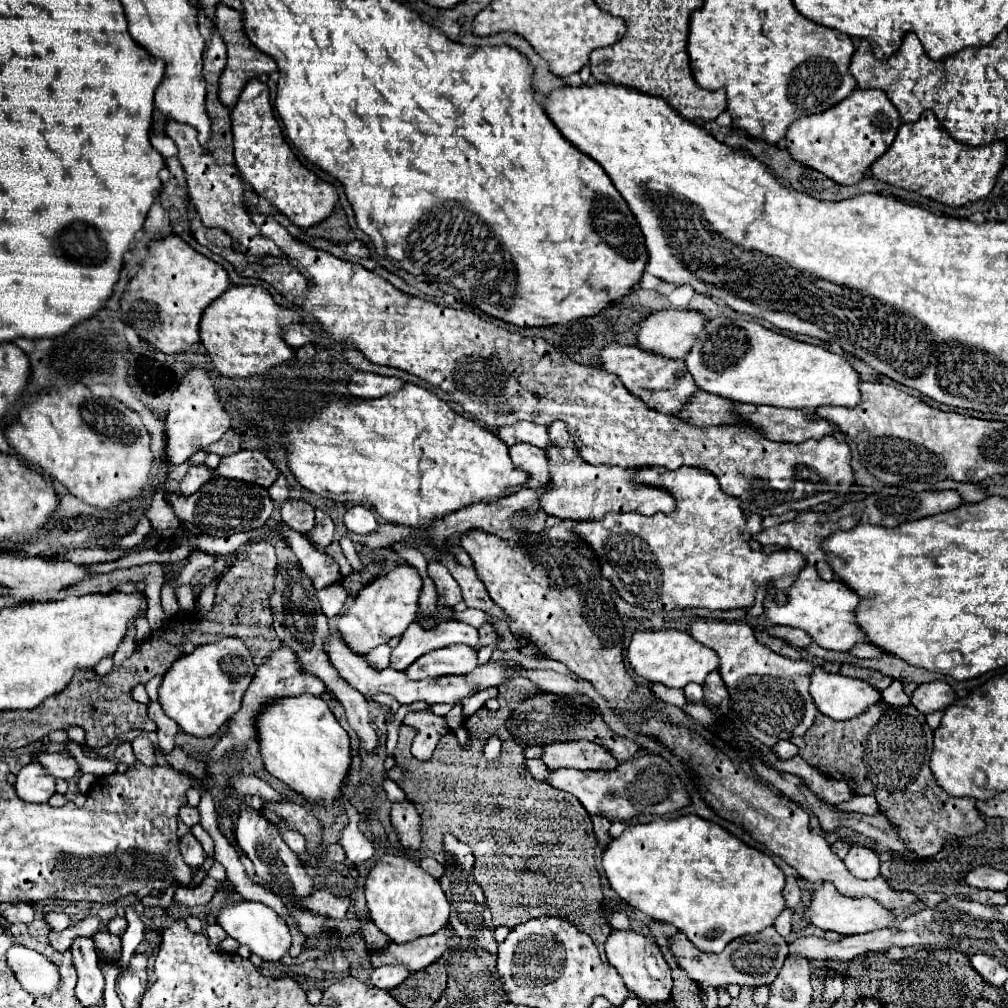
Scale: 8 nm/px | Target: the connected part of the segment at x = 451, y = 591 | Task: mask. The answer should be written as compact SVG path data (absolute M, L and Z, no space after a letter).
M436 560L428 562L428 576L432 578L436 592L438 592L438 602L440 606L454 606L462 600L460 594L460 586L458 582L452 578L452 574L448 572L448 568Z

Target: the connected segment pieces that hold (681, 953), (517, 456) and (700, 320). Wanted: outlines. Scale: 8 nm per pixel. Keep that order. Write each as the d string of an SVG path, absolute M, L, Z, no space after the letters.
M768 926L766 930L754 934L754 936L740 936L734 938L720 954L700 954L692 942L684 940L684 934L676 934L670 942L672 950L676 950L676 958L680 958L680 964L684 966L686 974L692 976L702 988L712 986L720 988L726 984L738 984L738 986L764 986L774 982L776 974L780 972L786 956L788 956L788 944L786 940L774 930L774 926Z
M514 444L510 446L510 460L514 468L524 470L528 474L528 482L524 486L516 486L516 490L510 490L508 496L524 488L542 488L544 482L548 482L548 460L544 458L542 448L534 448L528 444Z
M660 310L640 322L638 348L662 358L684 358L706 318L694 310Z

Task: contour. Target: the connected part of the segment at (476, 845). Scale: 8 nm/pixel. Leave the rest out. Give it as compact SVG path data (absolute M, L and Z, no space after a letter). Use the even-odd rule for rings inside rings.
M500 692L498 712L492 714L488 708L480 708L464 720L464 728L472 740L470 748L452 742L452 732L448 732L440 738L434 756L426 762L412 756L410 746L414 734L410 728L400 726L394 758L402 768L402 780L396 784L404 790L408 802L420 802L424 806L424 812L420 814L422 842L418 852L406 850L398 842L394 830L390 842L396 850L414 858L432 856L440 864L446 864L448 856L442 852L442 836L446 832L454 834L472 848L476 858L474 876L484 890L494 926L514 928L532 918L556 916L590 934L602 958L606 958L604 936L608 934L610 924L602 912L604 894L594 864L598 842L592 832L592 822L574 796L556 790L546 782L538 782L526 772L524 748L510 738L504 726L506 718L502 716L524 698L526 694ZM490 736L502 740L502 750L496 760L484 758L484 744Z

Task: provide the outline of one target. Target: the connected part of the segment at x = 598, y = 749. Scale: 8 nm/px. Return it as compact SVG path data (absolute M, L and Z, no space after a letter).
M588 740L556 742L544 746L542 762L554 768L576 768L576 770L614 770L618 760L602 746Z

